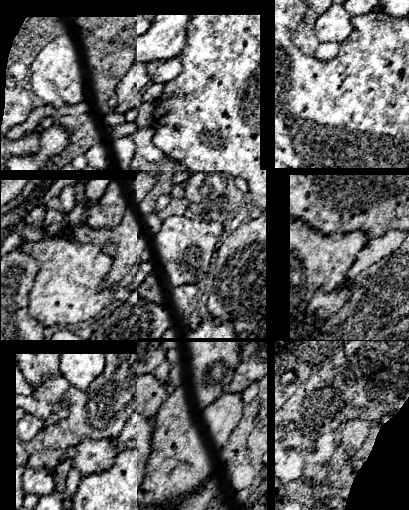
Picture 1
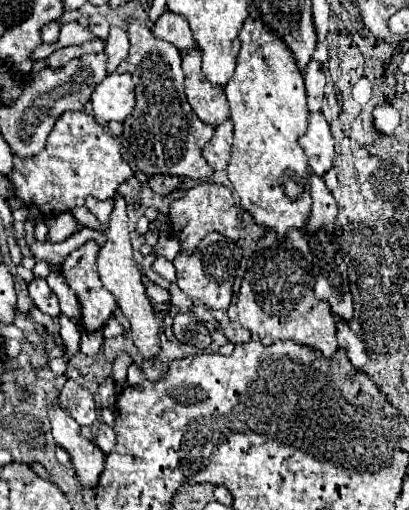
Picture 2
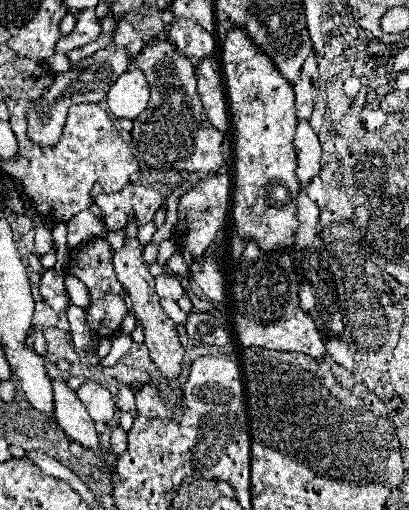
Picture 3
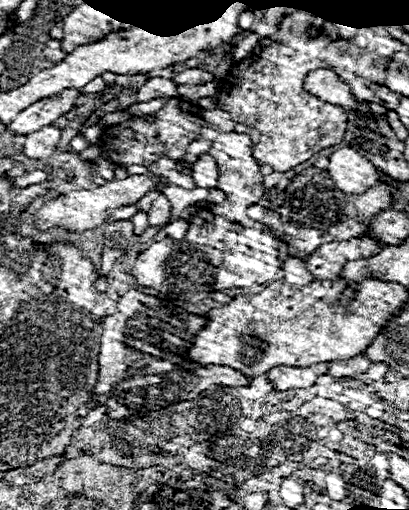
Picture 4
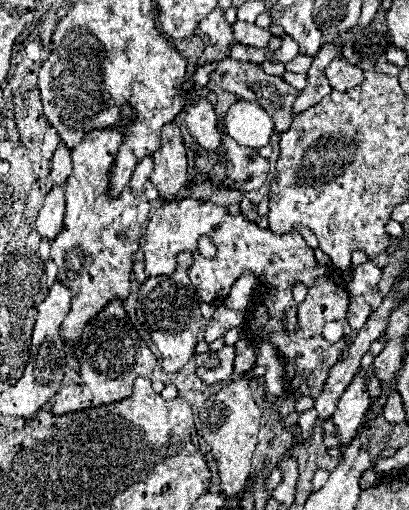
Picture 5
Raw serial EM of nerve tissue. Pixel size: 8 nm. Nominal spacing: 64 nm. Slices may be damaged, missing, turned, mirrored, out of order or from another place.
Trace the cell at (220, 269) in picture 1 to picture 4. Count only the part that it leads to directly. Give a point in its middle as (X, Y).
(144, 337)

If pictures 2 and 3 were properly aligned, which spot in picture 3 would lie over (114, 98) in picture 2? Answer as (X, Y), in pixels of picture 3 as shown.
(126, 96)

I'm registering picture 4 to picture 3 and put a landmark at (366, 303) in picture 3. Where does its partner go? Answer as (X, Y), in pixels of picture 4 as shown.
(153, 434)

